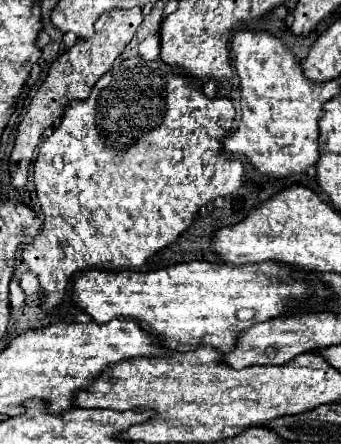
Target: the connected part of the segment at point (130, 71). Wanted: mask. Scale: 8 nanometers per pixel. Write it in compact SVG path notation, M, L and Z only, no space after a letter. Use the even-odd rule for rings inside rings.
M140 57L116 59L112 69L94 85L94 89L86 101L68 103L62 123L40 145L40 153L34 161L34 185L36 185L40 209L44 213L44 225L42 225L40 235L22 253L24 263L38 277L40 287L44 291L44 297L40 303L44 313L52 313L60 307L70 279L76 273L80 273L82 269L88 269L88 267L142 267L152 255L156 255L160 249L174 243L180 237L180 233L184 233L192 225L194 215L202 205L208 205L218 197L228 197L241 186L242 173L244 173L242 163L238 159L236 161L230 159L224 153L224 139L232 133L232 121L234 121L232 101L228 101L224 97L208 99L198 85L190 83L188 77L184 77L182 73L168 67L162 59L154 59L154 61L142 61Z

